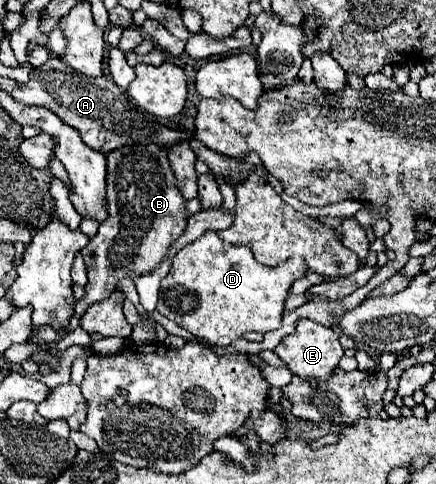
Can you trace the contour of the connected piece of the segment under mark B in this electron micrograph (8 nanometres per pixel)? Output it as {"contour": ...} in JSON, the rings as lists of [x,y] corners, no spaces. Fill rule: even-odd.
{"contour":[[[128,145],[128,147],[116,149],[116,151],[106,155],[106,161],[108,161],[106,201],[108,201],[108,213],[110,215],[106,221],[100,223],[98,235],[82,249],[82,255],[84,255],[84,261],[88,267],[88,285],[86,285],[86,297],[76,303],[76,315],[82,315],[92,303],[110,297],[112,291],[118,287],[120,279],[128,277],[134,281],[136,277],[146,275],[154,267],[158,267],[162,263],[168,247],[186,229],[188,215],[186,215],[184,197],[176,189],[176,179],[172,175],[172,169],[170,169],[166,155],[168,153],[156,145],[146,145],[146,147],[140,147],[140,145],[130,147]]]}

